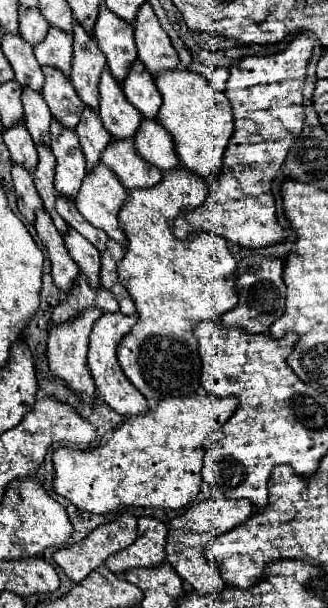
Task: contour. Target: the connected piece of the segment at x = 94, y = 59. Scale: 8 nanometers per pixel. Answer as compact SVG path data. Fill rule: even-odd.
M74 24L74 58L70 82L80 100L94 112L98 110L98 84L104 66L106 58L100 52L96 40L90 34L84 34L80 24Z

